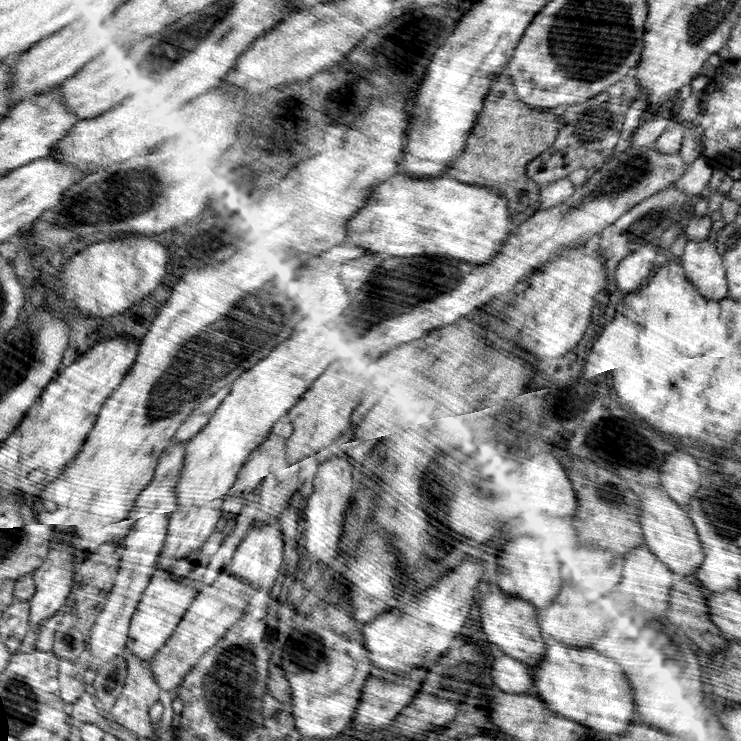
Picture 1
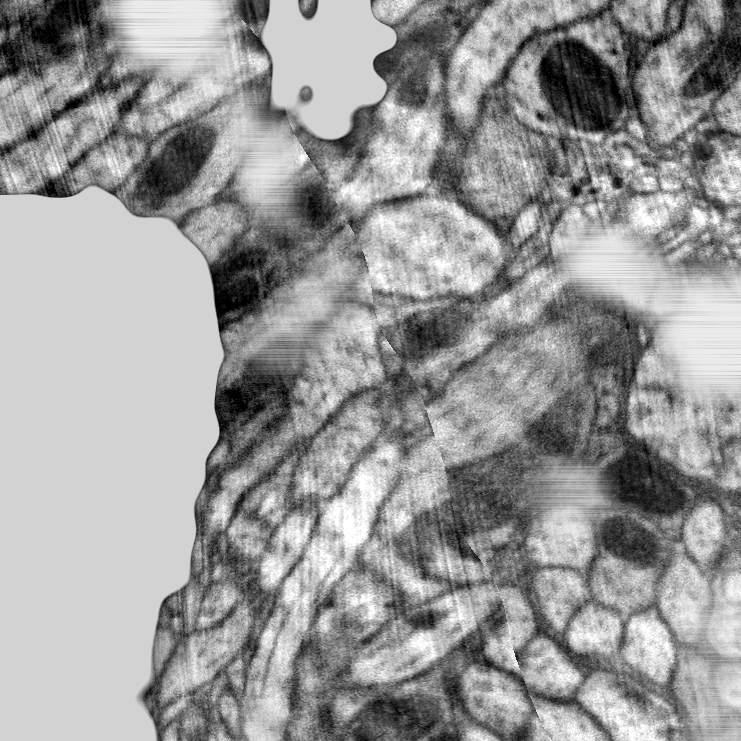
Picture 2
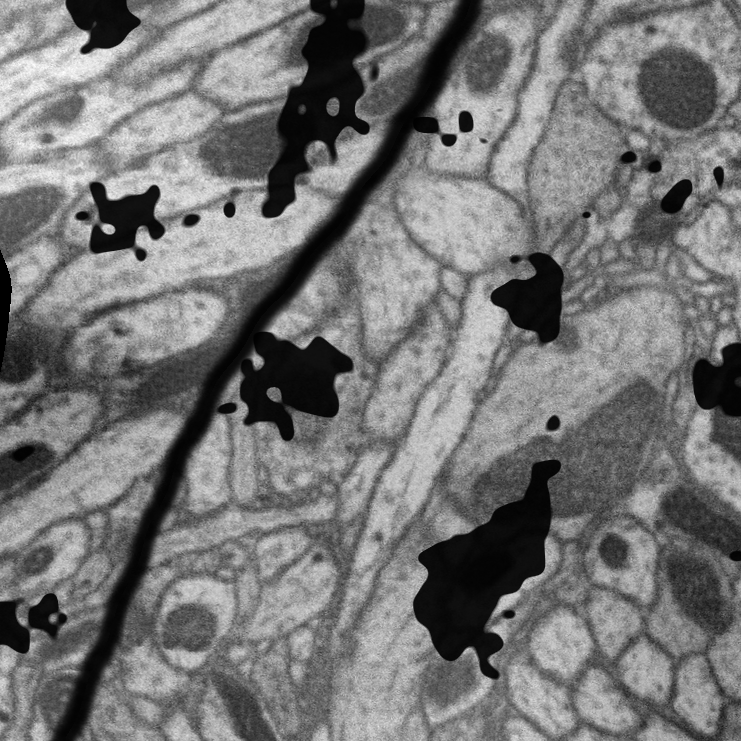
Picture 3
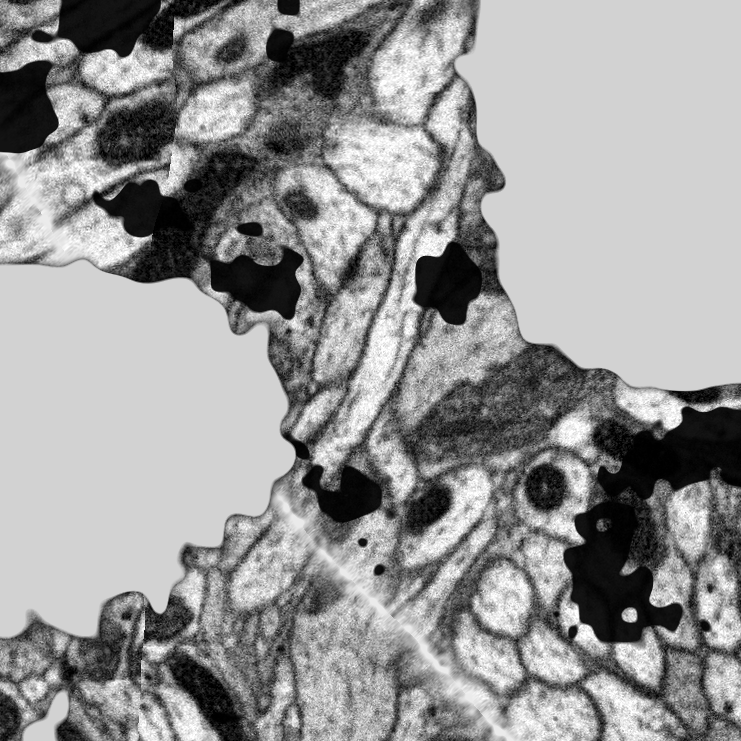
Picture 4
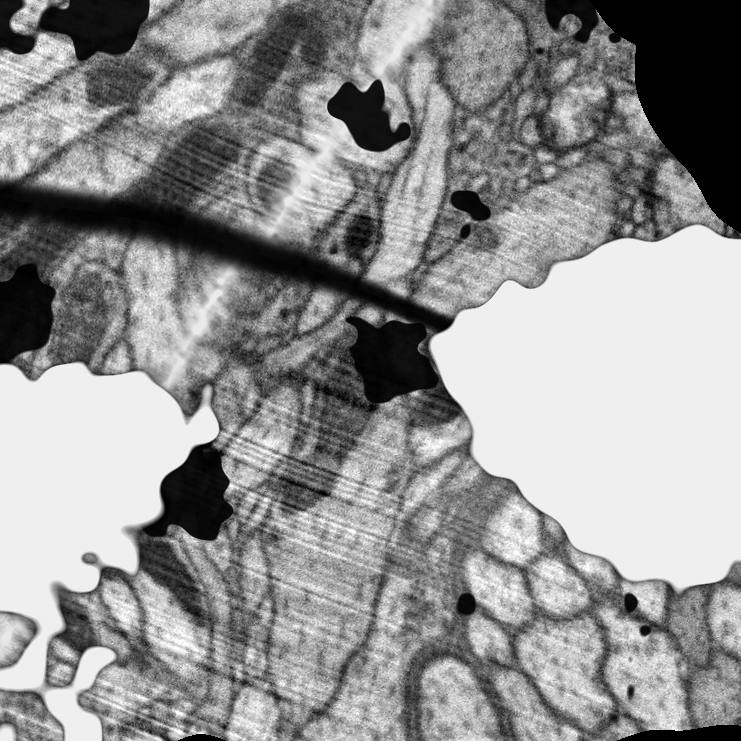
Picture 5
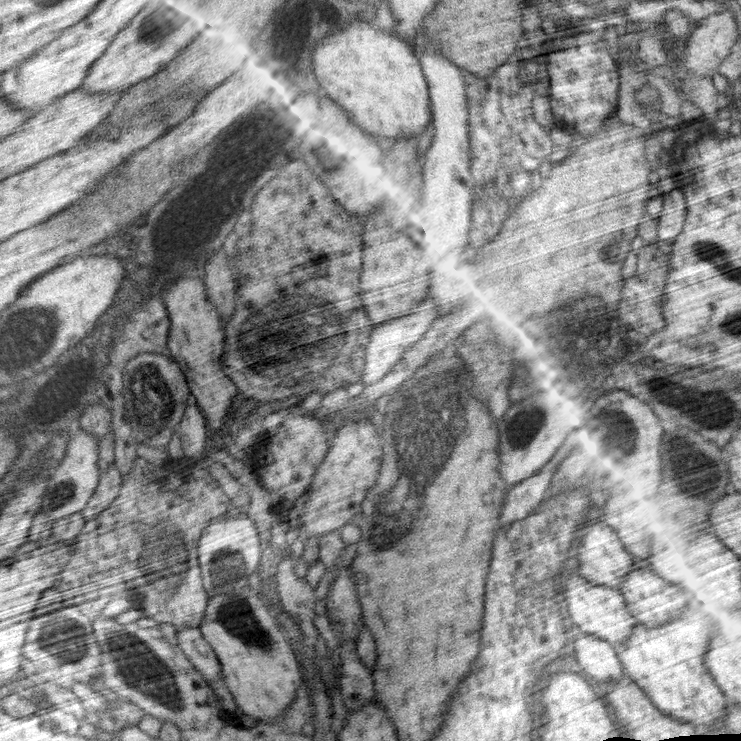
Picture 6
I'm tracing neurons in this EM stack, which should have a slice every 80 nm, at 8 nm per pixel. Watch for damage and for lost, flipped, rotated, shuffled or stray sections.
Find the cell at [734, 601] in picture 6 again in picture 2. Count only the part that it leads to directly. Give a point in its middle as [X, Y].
[649, 649]

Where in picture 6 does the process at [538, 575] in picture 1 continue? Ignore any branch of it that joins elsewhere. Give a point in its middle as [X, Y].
[601, 557]

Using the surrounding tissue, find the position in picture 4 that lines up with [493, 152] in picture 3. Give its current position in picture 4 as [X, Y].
[437, 103]

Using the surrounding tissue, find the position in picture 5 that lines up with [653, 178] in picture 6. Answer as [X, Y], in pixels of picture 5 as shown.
[630, 206]

